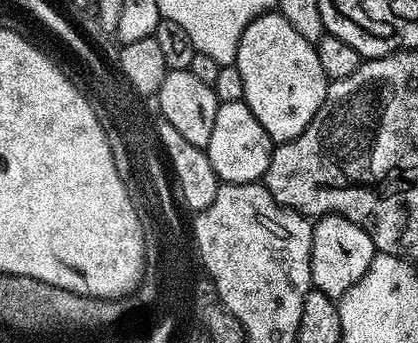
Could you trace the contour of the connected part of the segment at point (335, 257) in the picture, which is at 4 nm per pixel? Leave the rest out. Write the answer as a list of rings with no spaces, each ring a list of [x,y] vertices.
[[[325,215],[314,220],[311,229],[311,286],[336,301],[361,277],[377,254],[373,241],[365,229],[340,215]]]

